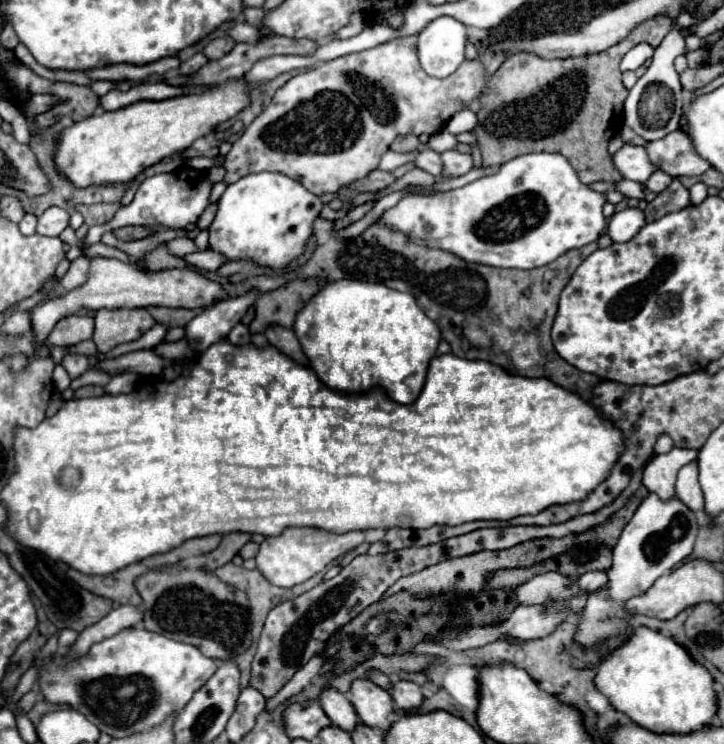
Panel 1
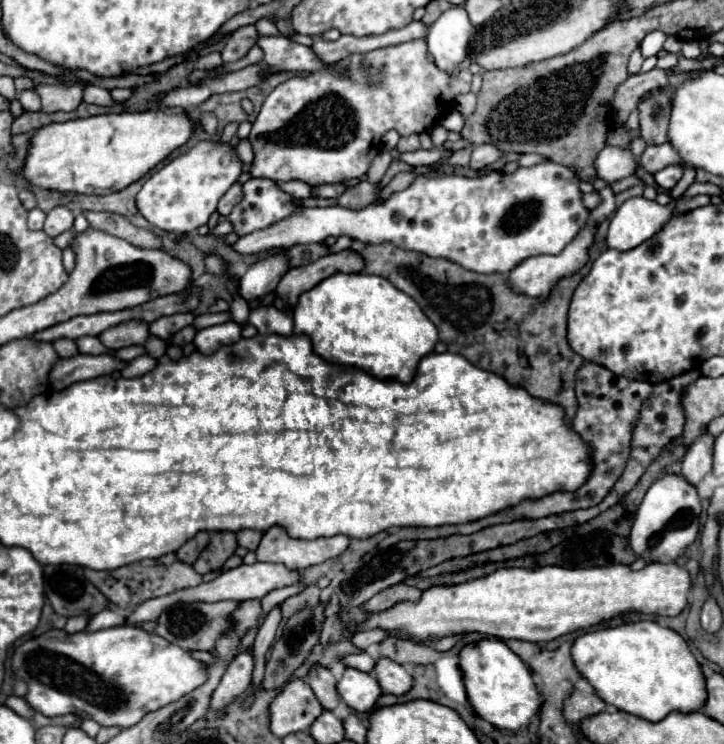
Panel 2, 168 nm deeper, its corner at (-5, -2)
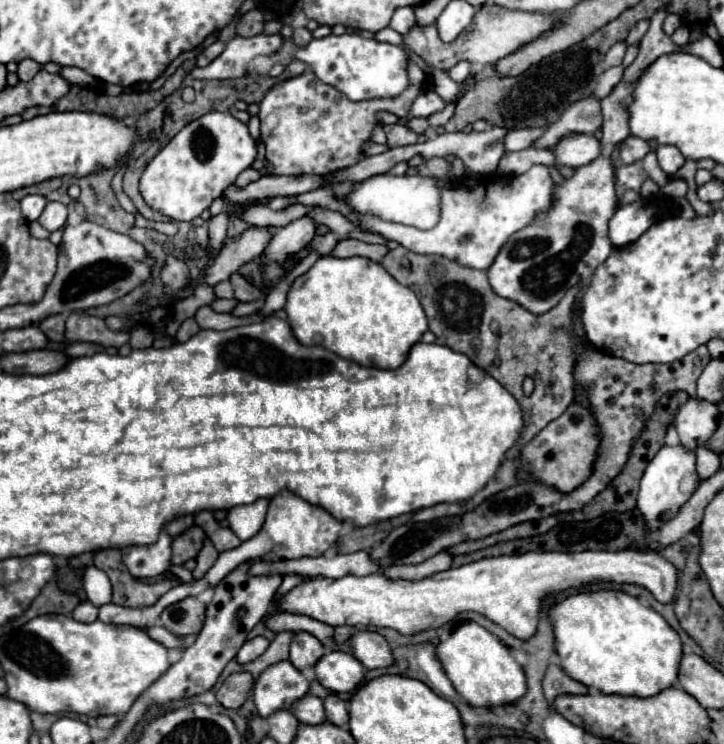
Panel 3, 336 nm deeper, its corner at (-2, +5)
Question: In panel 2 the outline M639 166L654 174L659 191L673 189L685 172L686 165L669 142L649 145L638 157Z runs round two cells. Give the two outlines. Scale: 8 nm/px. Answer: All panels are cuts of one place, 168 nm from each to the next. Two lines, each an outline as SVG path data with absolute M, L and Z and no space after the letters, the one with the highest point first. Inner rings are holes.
M669 142L661 145L649 145L638 157L639 166L647 173L655 174L669 165L684 164L677 150Z
M675 164L663 168L661 171L657 171L654 174L654 180L657 183L659 191L669 192L669 190L673 189L680 181L681 176L683 176L685 168L685 164Z

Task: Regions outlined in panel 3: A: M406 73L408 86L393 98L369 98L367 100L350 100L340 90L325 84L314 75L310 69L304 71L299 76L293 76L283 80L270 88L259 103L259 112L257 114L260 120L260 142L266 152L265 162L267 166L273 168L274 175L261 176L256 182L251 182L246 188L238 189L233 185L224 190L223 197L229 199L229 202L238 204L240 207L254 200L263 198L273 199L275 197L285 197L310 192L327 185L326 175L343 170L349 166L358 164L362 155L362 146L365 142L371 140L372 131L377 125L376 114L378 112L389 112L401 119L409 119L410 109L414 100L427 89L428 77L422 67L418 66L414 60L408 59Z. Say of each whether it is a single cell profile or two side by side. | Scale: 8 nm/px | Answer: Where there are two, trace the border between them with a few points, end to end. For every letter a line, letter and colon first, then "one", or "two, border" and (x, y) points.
A: two, border (274, 175), (309, 173), (325, 176)

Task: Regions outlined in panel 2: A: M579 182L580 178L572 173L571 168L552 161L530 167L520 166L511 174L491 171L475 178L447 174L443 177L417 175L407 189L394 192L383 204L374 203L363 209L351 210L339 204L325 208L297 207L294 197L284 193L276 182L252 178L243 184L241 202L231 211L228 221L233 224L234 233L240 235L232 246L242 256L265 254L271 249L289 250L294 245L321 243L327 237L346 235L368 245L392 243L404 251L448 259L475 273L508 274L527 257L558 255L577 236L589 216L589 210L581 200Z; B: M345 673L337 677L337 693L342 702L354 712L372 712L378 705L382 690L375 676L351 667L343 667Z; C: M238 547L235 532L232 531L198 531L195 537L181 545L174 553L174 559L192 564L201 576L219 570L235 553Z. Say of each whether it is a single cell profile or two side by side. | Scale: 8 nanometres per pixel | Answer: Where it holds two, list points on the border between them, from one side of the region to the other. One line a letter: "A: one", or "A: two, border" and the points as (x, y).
A: two, border (297, 207), (284, 219), (278, 220), (265, 228), (258, 228), (240, 236)
B: one
C: two, border (210, 532), (207, 544), (192, 564)

